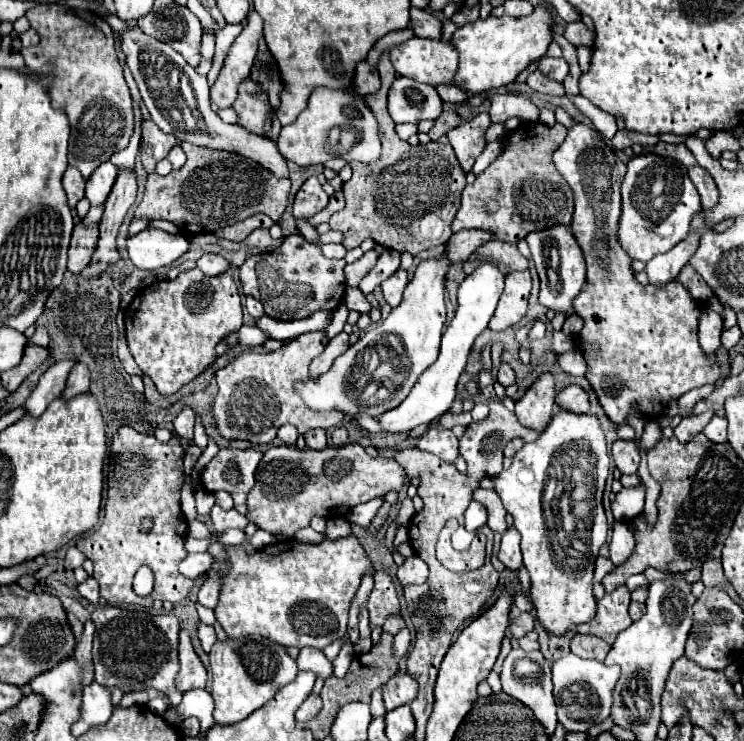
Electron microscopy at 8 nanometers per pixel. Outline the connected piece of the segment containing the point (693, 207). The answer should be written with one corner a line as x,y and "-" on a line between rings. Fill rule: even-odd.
642,154
632,158
622,182
622,214
618,222
618,242
632,260
648,262
654,254
666,252
688,236
688,226
692,216
700,210
700,196
688,178
688,170
674,158
658,154

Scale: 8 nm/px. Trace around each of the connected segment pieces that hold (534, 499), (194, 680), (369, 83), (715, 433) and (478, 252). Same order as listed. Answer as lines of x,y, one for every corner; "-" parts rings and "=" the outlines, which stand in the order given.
556,406
550,424
548,424
546,430
538,436
538,440
534,440
534,442
530,442
530,444
524,444
524,446
514,454
512,466
510,466
508,470
502,470
502,474
498,474
496,478
492,478
496,494
502,498
502,504
504,504
504,508
506,508
506,512
512,514
512,518
514,518
514,528
516,528
516,530
520,532
520,536
522,536
524,566
528,568
530,580
532,580
530,596
532,596
534,608
536,608
536,612
538,612
540,624
542,624
550,634
564,636
568,630
574,630
576,624
588,622
588,620
596,614
596,600
594,600
594,594
592,594
592,582
594,582
594,560
596,560
596,556
598,556
600,546
606,542
606,532
608,532
606,514
604,514
604,508
602,508
602,492
604,492
604,484
606,484
608,472
610,472
610,456
608,456
608,450
606,450
606,436
604,436
604,430
602,430
602,426
600,426
598,416
572,414
570,410
564,410
564,408
=
180,630
180,672
176,676
176,686
180,692
206,686
206,668
194,652
188,630
=
360,62
356,66
356,74
354,74
354,84
352,84
354,92
360,96
372,94
380,88
380,78
378,78
378,70
370,68
366,62
=
714,416
714,418
706,424
704,434
706,434
706,438
712,440
712,442
726,442
726,418
=
498,238
482,244
480,248
476,248
470,258
464,262
464,272
470,274
480,262
484,260
492,260
500,266
506,268
506,272
512,272
512,270
526,270
528,268
528,260
518,252
518,248
514,244
508,244
508,242
502,242

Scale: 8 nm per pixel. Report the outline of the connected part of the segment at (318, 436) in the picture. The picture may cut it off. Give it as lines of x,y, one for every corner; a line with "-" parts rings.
322,428
308,430
308,434
304,434
304,438
306,438
306,448
310,448
310,450
324,450
326,448
326,432

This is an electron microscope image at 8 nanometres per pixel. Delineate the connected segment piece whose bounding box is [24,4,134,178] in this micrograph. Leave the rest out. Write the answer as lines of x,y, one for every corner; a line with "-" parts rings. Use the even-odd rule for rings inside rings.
38,4
26,12
30,26
38,32
40,44
32,48
32,56
24,56
30,70
54,74
50,90
52,106
64,108
72,134
68,146
68,162
88,178
102,162
110,160
116,150
124,150
134,132
134,108
124,70
114,50
112,28
90,10
72,10
66,4

